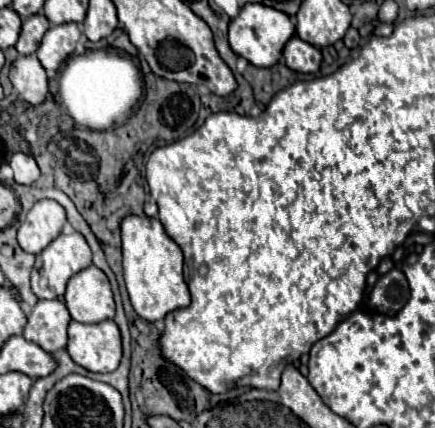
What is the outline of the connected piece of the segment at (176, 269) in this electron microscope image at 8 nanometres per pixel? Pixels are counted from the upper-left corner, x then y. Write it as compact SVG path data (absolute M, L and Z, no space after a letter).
M129 216L121 224L123 238L123 276L135 312L147 320L163 320L169 312L191 304L191 294L183 278L183 250L165 232L157 218Z

